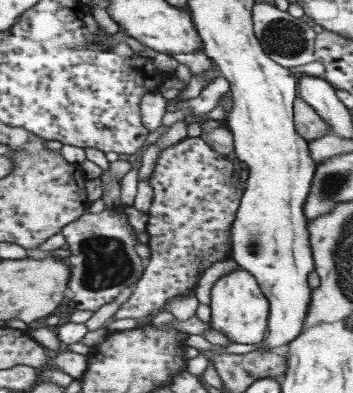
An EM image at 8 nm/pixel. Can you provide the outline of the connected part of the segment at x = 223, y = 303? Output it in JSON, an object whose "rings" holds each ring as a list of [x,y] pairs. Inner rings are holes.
{"rings":[[[243,267],[233,270],[215,282],[210,292],[211,326],[234,344],[253,345],[265,339],[268,331],[269,301],[262,294],[257,279]]]}

